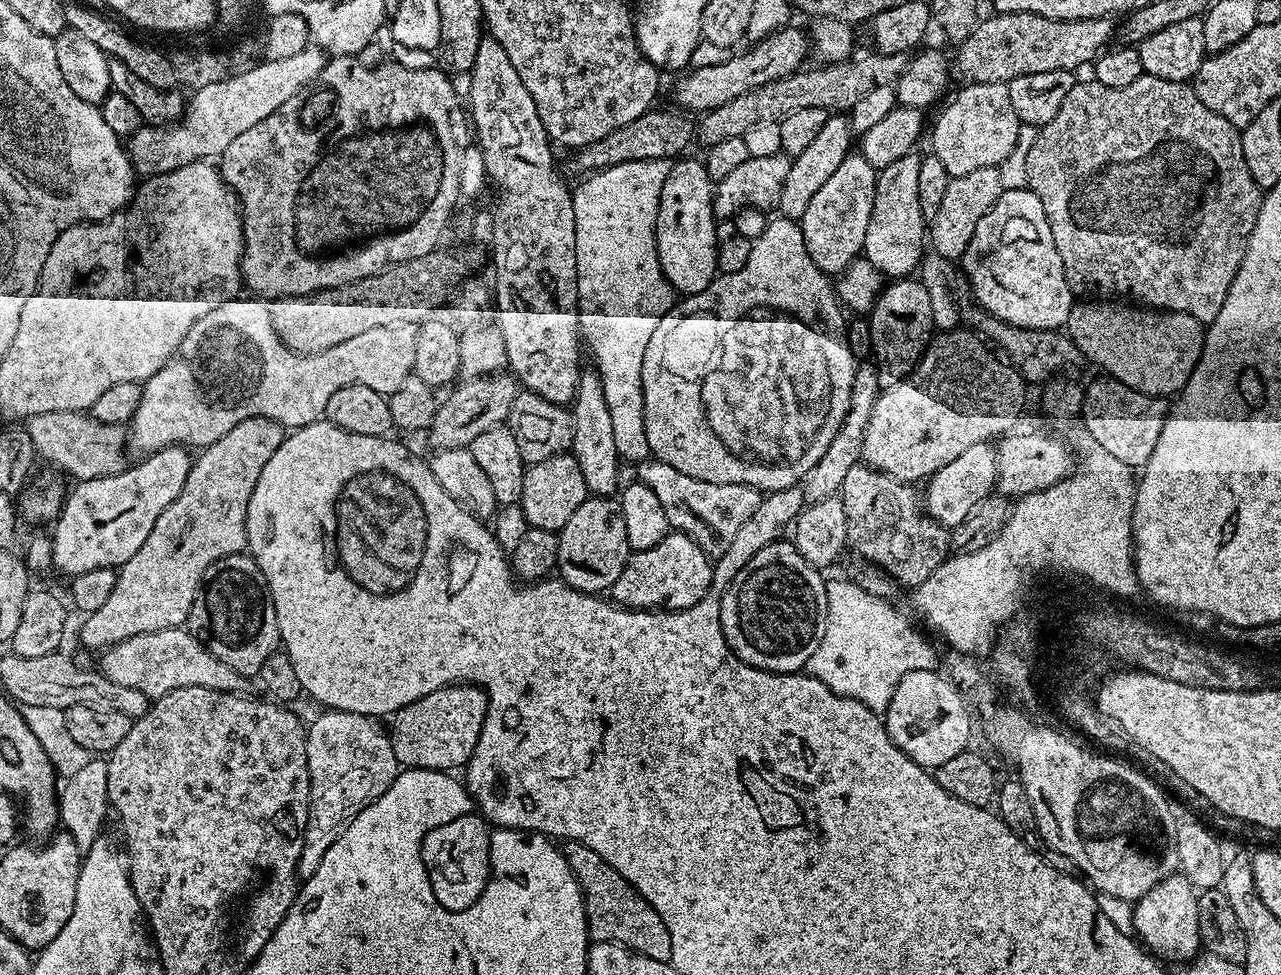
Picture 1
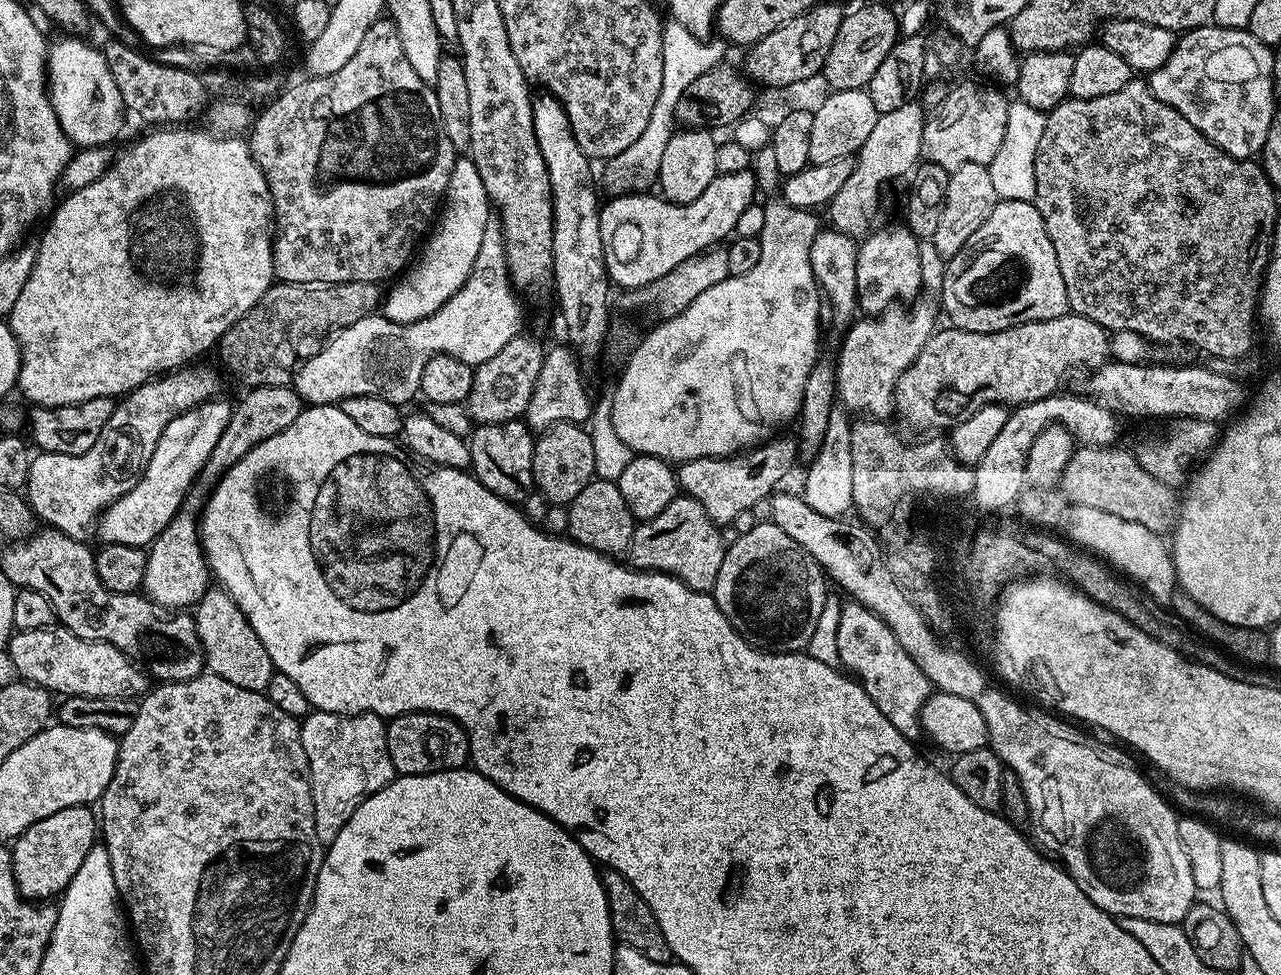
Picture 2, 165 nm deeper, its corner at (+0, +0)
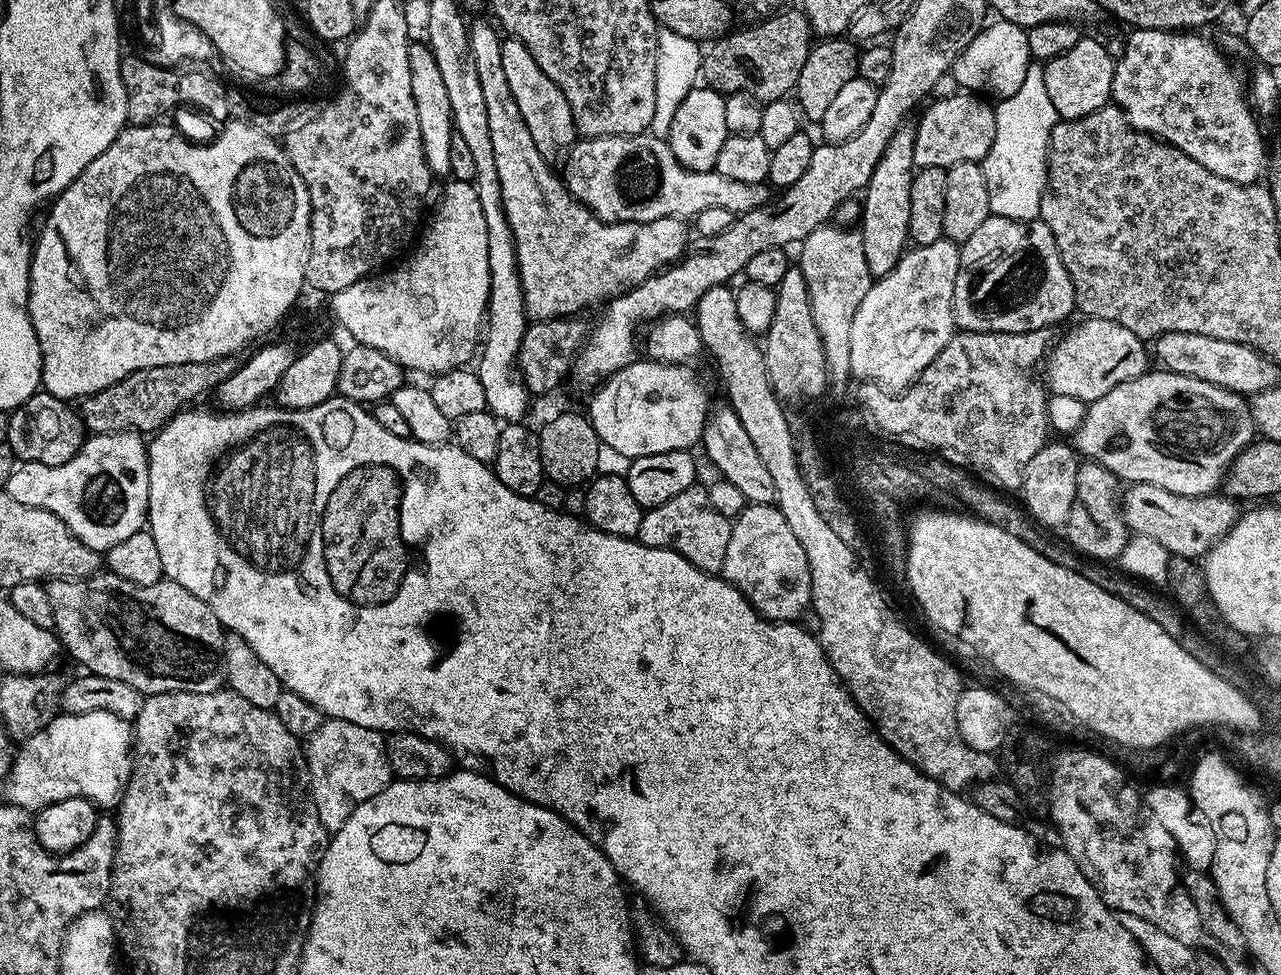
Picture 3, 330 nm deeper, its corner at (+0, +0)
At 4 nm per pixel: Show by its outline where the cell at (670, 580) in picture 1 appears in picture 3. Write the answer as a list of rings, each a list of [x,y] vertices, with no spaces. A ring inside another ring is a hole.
[[[703,483],[691,484],[682,494],[670,498],[670,502],[662,502],[662,506],[647,509],[642,518],[640,543],[651,548],[665,548],[682,554],[695,568],[701,568],[709,574],[723,573],[726,562],[726,546],[730,543],[732,520],[724,517],[712,505]]]

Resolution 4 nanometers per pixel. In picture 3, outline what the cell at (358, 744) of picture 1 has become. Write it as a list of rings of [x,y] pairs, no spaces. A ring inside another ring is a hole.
[[[325,719],[324,724],[308,737],[304,758],[308,762],[308,779],[318,818],[329,834],[342,830],[342,826],[346,826],[346,818],[350,818],[362,802],[374,798],[374,794],[394,779],[385,733],[375,732],[366,726],[354,726],[354,722]]]

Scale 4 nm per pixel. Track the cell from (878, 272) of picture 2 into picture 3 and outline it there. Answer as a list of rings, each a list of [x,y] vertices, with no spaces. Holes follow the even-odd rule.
[[[905,122],[896,131],[894,138],[890,138],[890,146],[886,146],[881,154],[878,166],[874,166],[874,174],[870,174],[870,182],[862,193],[858,231],[862,238],[862,250],[866,250],[866,266],[874,278],[890,274],[909,243],[910,182],[914,171],[915,137],[915,127]]]

